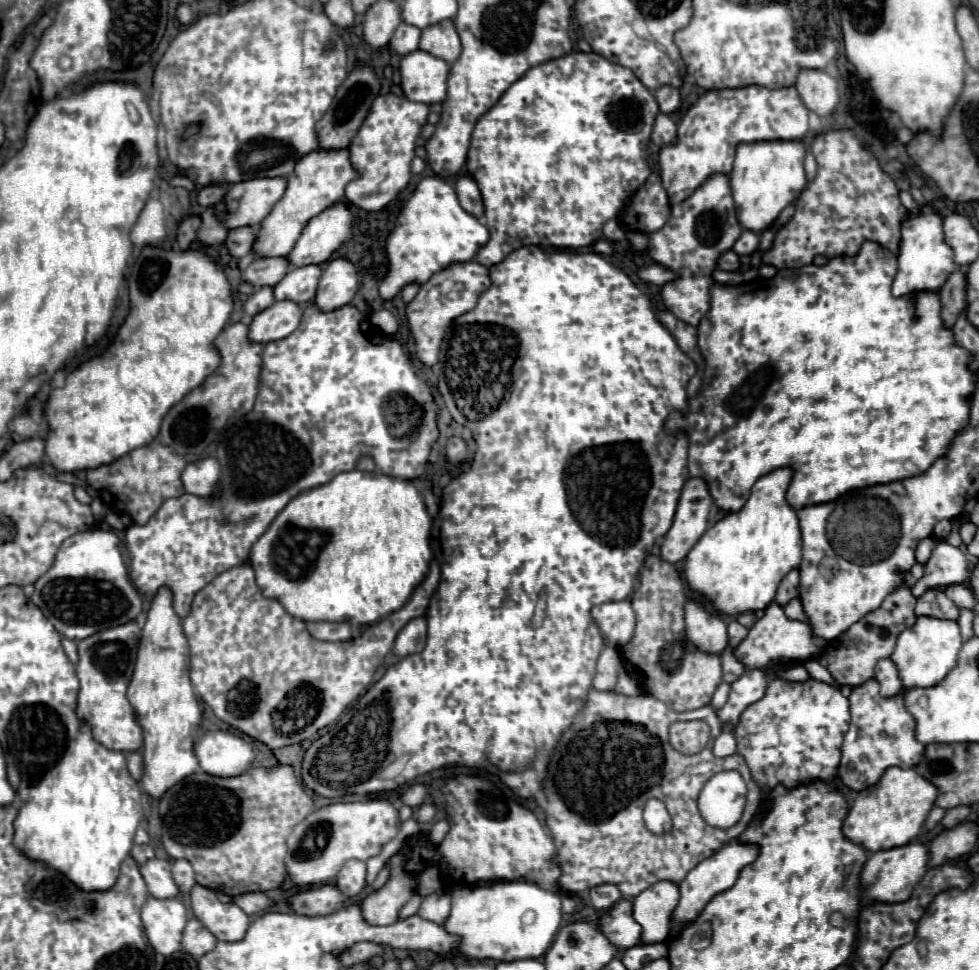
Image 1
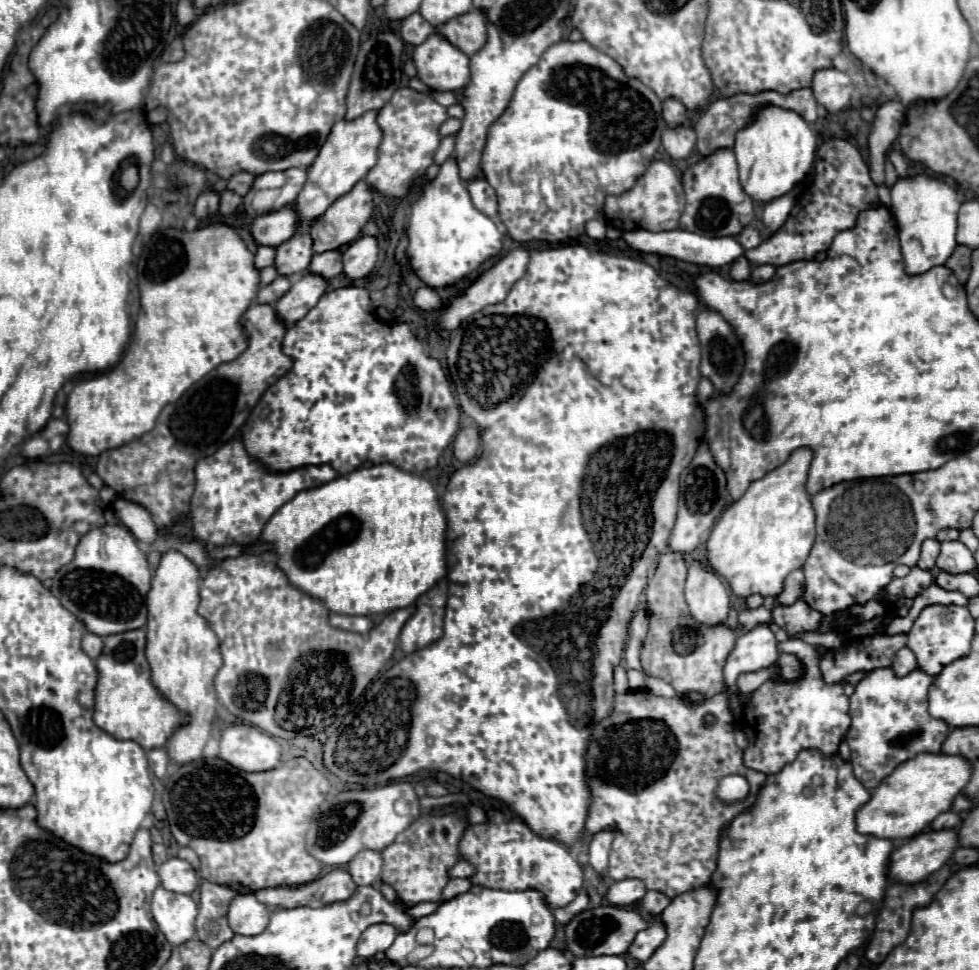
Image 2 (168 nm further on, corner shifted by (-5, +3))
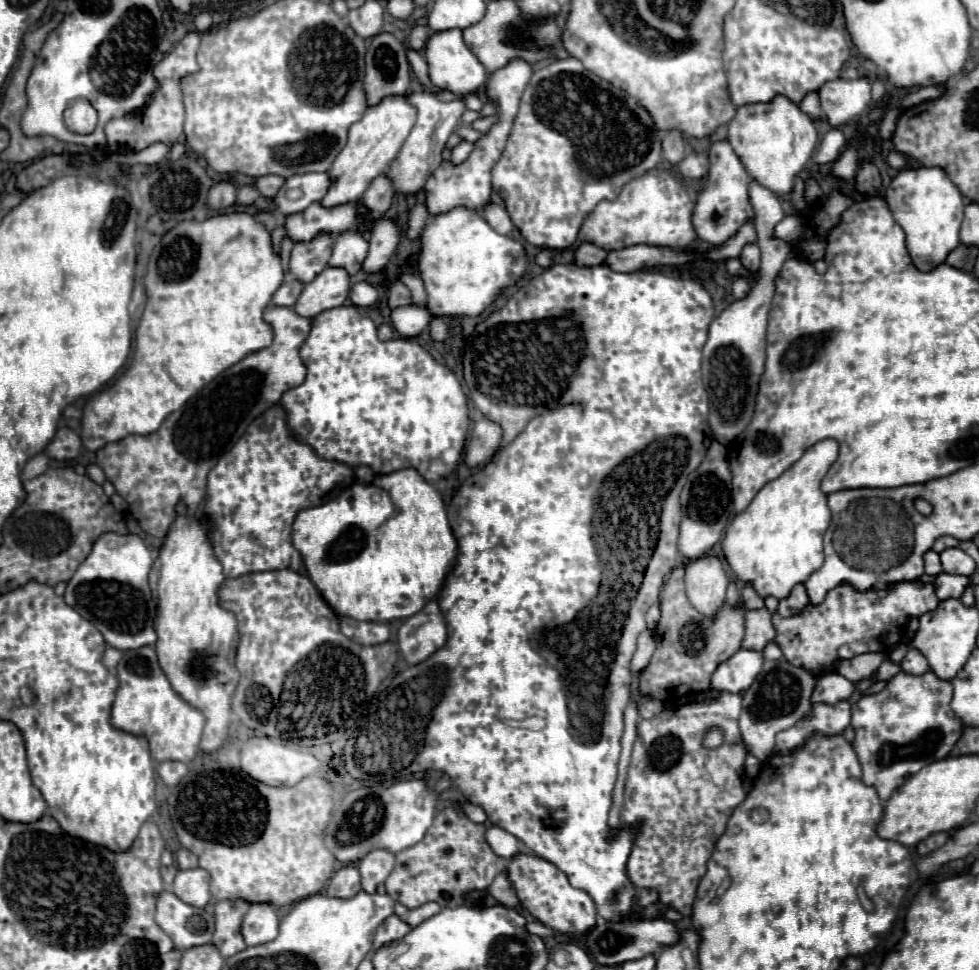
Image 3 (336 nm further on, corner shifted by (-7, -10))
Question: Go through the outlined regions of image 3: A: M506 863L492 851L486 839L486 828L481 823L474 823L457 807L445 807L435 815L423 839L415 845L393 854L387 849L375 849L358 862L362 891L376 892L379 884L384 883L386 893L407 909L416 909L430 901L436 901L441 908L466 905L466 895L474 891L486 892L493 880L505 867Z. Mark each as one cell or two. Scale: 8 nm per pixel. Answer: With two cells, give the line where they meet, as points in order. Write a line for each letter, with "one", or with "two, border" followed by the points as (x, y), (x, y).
A: two, border (396, 854), (394, 866), (384, 882)

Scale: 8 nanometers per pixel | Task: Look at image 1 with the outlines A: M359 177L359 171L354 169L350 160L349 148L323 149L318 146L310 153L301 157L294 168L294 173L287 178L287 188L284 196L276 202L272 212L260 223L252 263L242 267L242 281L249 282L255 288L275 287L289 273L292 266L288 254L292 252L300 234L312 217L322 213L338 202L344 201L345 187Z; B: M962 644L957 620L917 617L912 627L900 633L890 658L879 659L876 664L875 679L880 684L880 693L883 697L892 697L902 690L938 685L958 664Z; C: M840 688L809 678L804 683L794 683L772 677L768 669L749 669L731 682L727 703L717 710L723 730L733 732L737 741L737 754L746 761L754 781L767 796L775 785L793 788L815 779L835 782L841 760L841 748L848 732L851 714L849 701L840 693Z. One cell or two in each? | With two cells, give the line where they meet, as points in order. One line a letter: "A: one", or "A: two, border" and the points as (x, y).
A: two, border (287, 256), (255, 255), (252, 257)
B: two, border (891, 658), (897, 668), (903, 689)
C: two, border (772, 677), (764, 687), (763, 695), (758, 700), (753, 701), (739, 715), (733, 731)

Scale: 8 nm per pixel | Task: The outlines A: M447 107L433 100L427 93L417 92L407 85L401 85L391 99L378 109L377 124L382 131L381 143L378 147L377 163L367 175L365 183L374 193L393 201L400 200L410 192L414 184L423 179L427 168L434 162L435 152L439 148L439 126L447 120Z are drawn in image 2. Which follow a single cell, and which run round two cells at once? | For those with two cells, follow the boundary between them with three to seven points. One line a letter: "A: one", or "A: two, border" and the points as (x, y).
A: one

